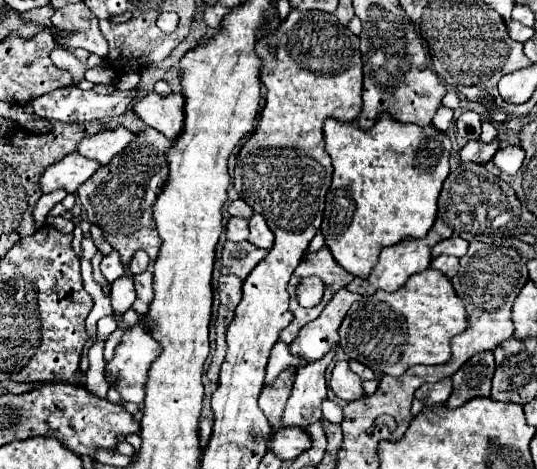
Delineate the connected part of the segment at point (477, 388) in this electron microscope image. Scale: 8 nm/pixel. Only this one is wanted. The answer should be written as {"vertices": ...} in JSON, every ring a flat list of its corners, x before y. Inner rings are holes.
{"vertices":[[493,351,487,353,477,353,459,369,451,379,453,379,453,393,447,399,447,407,459,407,465,401,473,397,489,397,491,391,491,377,495,371,493,363]]}

